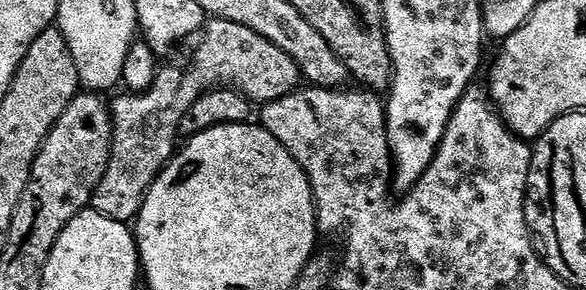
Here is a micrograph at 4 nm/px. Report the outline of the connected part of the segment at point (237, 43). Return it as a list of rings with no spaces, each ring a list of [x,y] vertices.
[[[209,18],[199,36],[200,48],[196,51],[196,60],[192,68],[183,75],[176,67],[161,66],[154,77],[154,85],[148,91],[139,93],[123,93],[116,100],[111,100],[112,112],[112,152],[106,173],[102,181],[92,192],[91,210],[102,213],[102,217],[110,217],[110,221],[131,224],[140,214],[144,204],[144,194],[154,185],[154,181],[162,173],[162,169],[171,161],[178,150],[178,136],[182,117],[186,117],[190,105],[198,101],[207,91],[217,87],[230,87],[241,91],[253,104],[263,105],[270,101],[278,101],[301,86],[302,76],[298,64],[291,57],[278,49],[266,37],[260,36],[246,25],[226,19]]]

